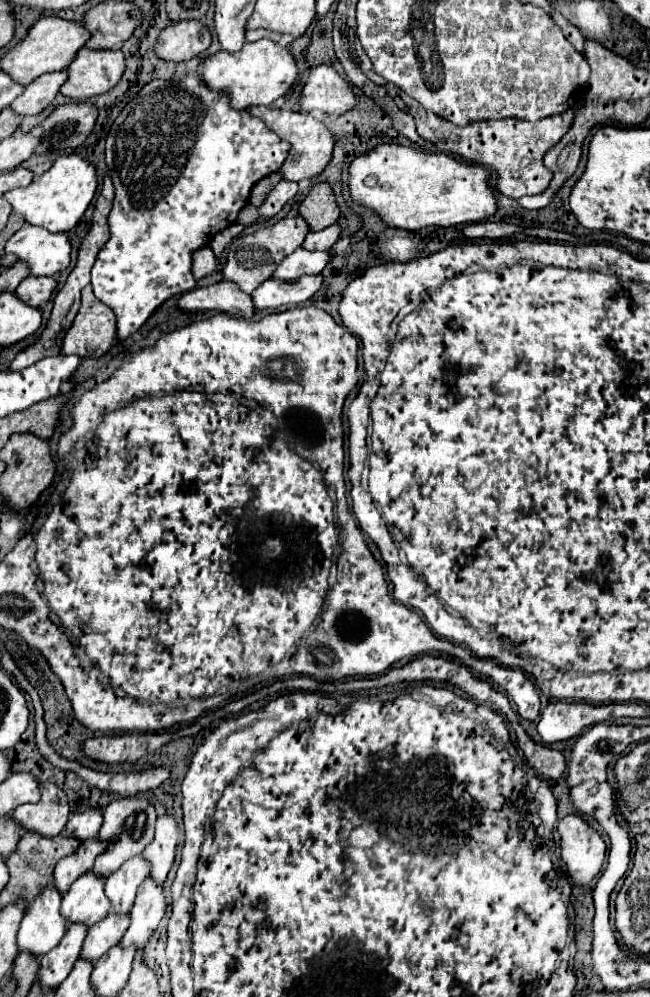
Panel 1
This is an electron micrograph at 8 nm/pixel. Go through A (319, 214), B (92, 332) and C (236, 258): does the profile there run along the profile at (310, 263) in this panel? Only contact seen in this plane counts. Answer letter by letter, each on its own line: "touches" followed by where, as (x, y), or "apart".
A: apart
B: apart
C: touches (281, 260)

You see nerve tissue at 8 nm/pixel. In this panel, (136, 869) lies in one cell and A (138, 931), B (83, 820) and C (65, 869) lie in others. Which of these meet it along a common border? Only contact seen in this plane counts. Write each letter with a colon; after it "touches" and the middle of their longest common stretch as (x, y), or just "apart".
A: touches (136, 893)
B: apart
C: apart

